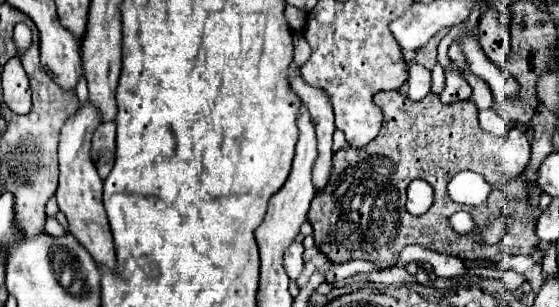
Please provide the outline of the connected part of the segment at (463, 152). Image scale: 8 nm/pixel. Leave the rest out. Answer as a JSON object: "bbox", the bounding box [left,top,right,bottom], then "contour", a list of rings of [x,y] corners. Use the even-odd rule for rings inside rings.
{"bbox":[307,90,541,270],"contour":[[[397,90],[377,92],[373,100],[383,110],[385,120],[381,132],[363,148],[345,146],[333,154],[331,178],[327,186],[315,194],[309,208],[307,218],[313,226],[313,238],[319,252],[323,252],[333,264],[361,258],[375,264],[379,270],[385,270],[397,264],[399,252],[409,244],[419,244],[461,260],[481,258],[493,262],[501,262],[503,256],[533,254],[539,248],[535,220],[541,210],[531,206],[521,176],[511,178],[505,190],[493,186],[487,202],[481,206],[457,204],[447,194],[447,182],[461,170],[477,172],[489,184],[499,184],[503,180],[499,168],[499,148],[503,138],[479,128],[477,106],[473,100],[443,104],[439,96],[431,92],[423,100],[413,102]],[[415,178],[429,182],[435,192],[433,204],[423,216],[413,216],[405,208],[405,190]],[[457,210],[469,212],[477,230],[489,228],[495,218],[509,210],[503,240],[497,246],[489,246],[479,242],[477,232],[457,236],[447,224],[447,218]]]}

